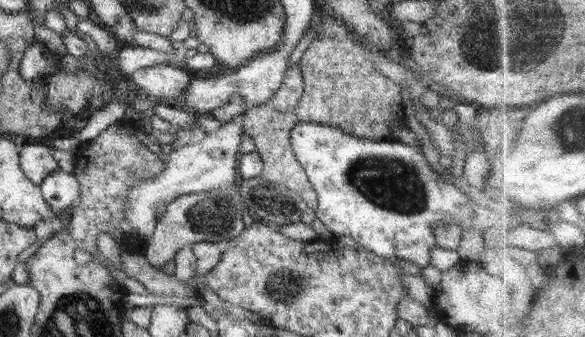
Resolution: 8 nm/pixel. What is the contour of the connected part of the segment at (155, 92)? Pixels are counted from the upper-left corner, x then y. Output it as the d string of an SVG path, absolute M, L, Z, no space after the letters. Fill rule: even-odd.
M152 64L148 68L140 68L129 78L142 88L142 94L155 104L166 103L171 106L182 104L184 90L188 88L193 74L168 64Z

